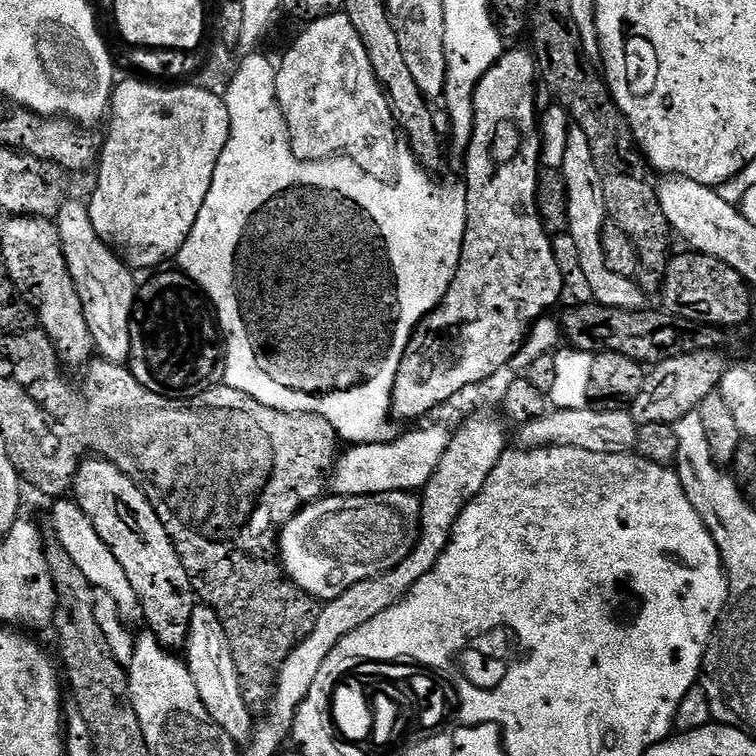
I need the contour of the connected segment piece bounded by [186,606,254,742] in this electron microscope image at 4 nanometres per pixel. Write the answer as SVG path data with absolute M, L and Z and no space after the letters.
M197 606L192 610L188 643L186 645L186 663L194 678L194 686L198 686L198 698L202 698L202 706L237 742L252 739L254 712L244 700L244 691L238 678L238 670L234 666L234 654L230 650L230 642L226 638L226 630L213 608Z

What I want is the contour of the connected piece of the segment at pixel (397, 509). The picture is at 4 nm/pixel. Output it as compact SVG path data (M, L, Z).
M387 492L373 496L325 495L299 508L278 533L278 555L284 573L306 594L321 602L338 598L354 582L398 566L420 535L420 496Z

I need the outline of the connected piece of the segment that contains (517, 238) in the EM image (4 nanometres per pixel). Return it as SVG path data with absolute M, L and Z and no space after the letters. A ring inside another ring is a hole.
M509 47L505 55L500 57L500 61L490 68L480 79L476 87L474 96L474 126L472 127L472 137L466 149L468 157L464 160L464 176L466 181L466 234L464 235L464 245L460 255L460 265L454 274L454 278L446 285L444 299L440 301L438 307L432 313L424 317L423 322L414 330L410 342L404 348L402 366L398 366L398 374L394 382L392 391L392 410L398 417L404 420L416 420L419 416L424 416L427 412L435 410L439 404L444 404L447 400L455 398L459 392L464 392L467 388L472 388L475 384L480 384L483 380L491 378L495 372L505 371L509 367L511 359L519 352L519 348L528 339L532 325L539 318L543 317L560 300L560 295L565 295L564 279L562 270L558 270L558 262L554 258L552 249L553 237L544 229L544 223L540 220L538 206L536 205L536 191L538 190L538 178L542 171L541 165L541 121L538 119L538 107L536 108L536 84L538 88L538 69L536 57L527 47Z

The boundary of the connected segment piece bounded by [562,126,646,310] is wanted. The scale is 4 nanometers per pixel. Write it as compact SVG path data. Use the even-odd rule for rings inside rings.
M577 126L568 129L562 171L566 178L570 198L570 222L567 235L572 236L578 245L582 270L585 271L586 278L590 281L592 300L611 308L643 309L646 293L642 291L639 283L631 276L614 274L614 270L610 270L606 266L606 254L602 250L602 230L604 225L609 223L610 217L606 206L606 194L602 190L602 174L598 174L598 166L594 162L594 150L590 150L590 141Z

